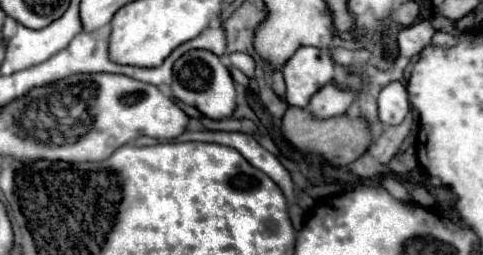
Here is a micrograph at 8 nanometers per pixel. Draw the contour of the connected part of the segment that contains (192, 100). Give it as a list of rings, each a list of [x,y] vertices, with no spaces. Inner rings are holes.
[[[191,50],[187,54],[183,54],[175,66],[173,66],[173,96],[189,106],[195,106],[203,116],[211,118],[211,120],[223,120],[223,118],[231,118],[233,110],[235,110],[235,84],[233,78],[229,74],[229,70],[225,68],[225,64],[221,62],[219,56],[215,56],[213,52],[205,52],[205,50]]]

